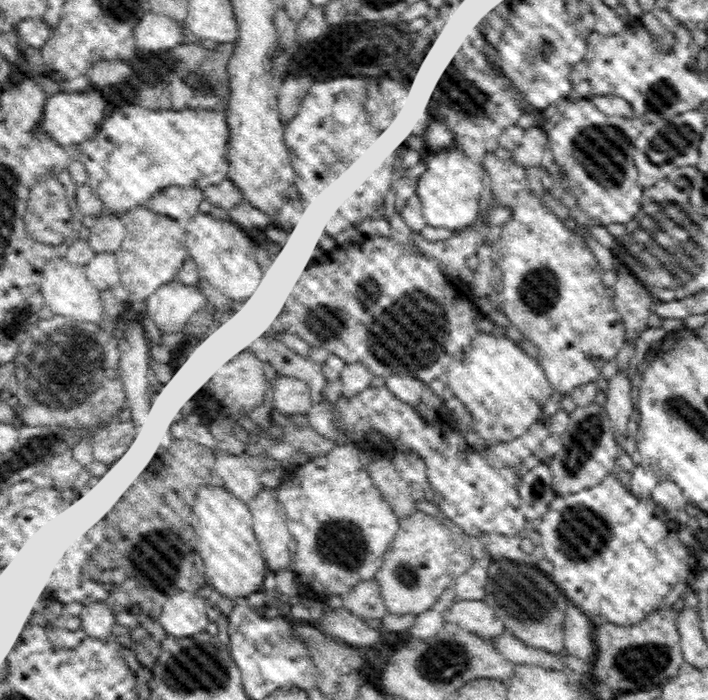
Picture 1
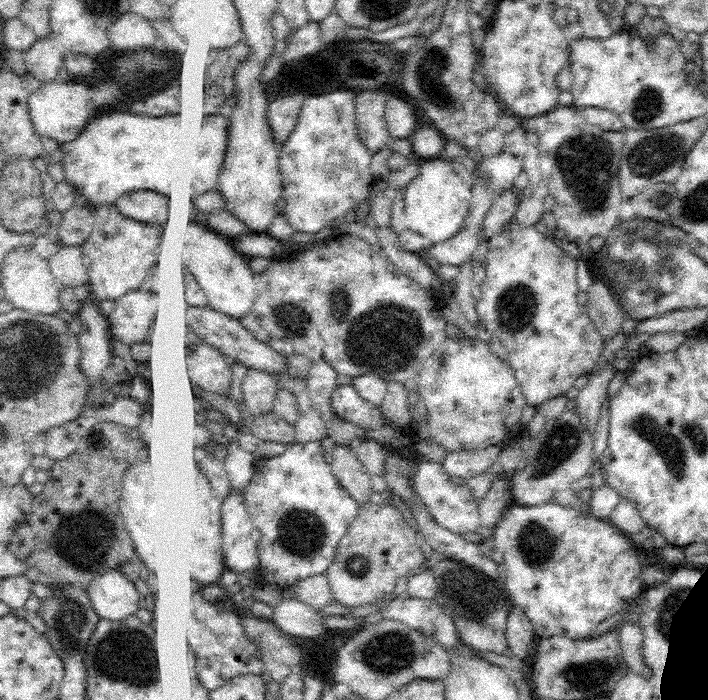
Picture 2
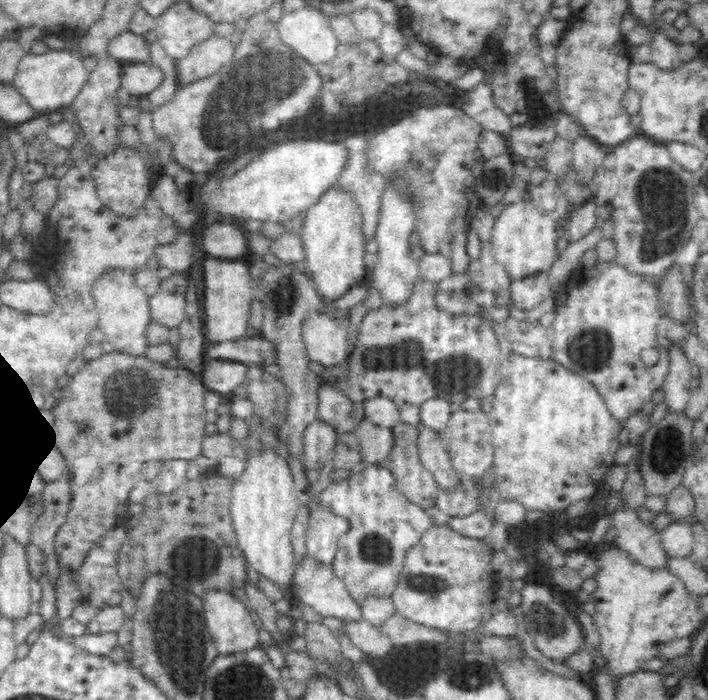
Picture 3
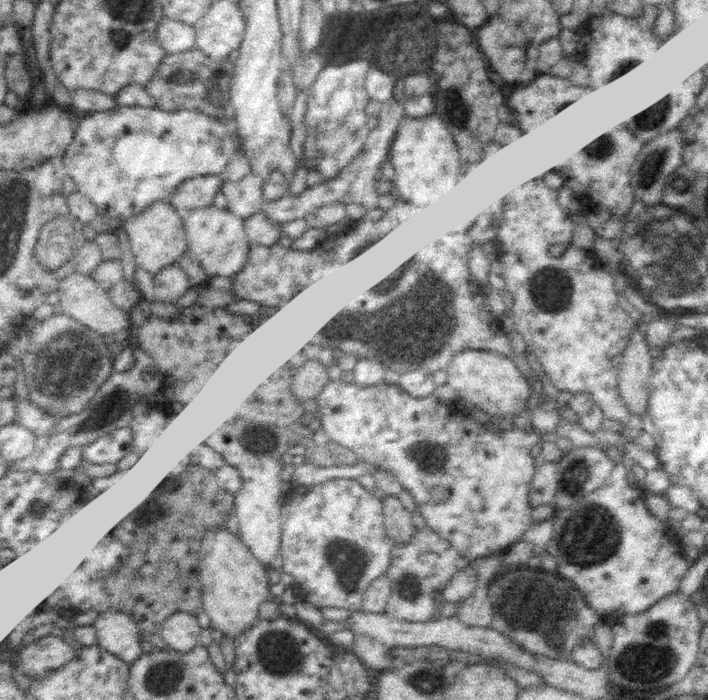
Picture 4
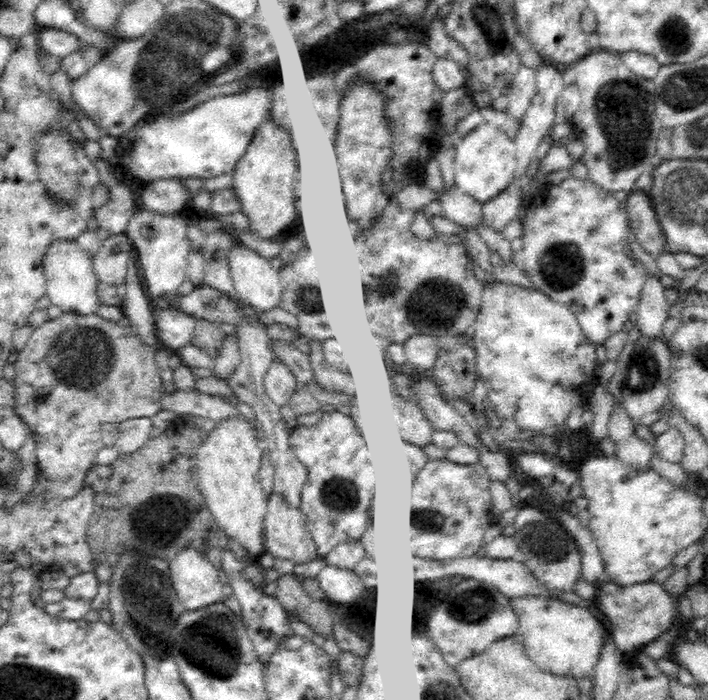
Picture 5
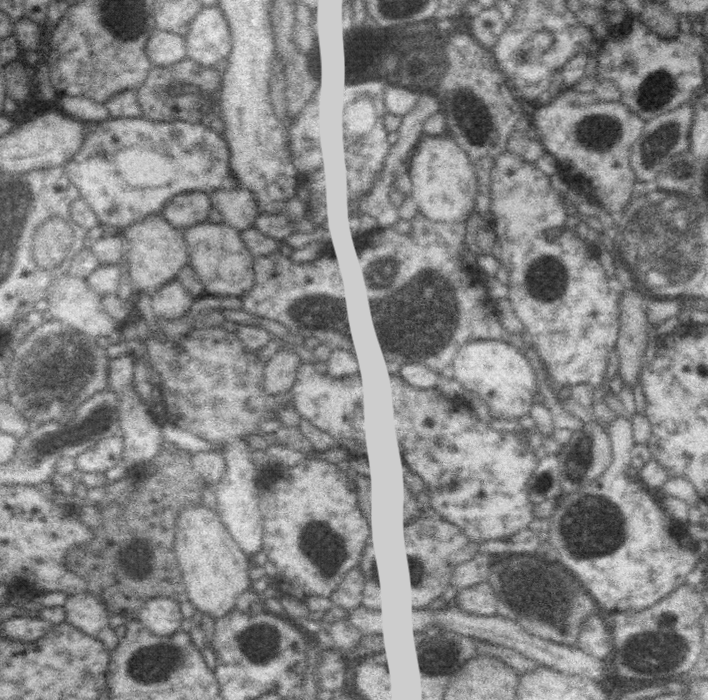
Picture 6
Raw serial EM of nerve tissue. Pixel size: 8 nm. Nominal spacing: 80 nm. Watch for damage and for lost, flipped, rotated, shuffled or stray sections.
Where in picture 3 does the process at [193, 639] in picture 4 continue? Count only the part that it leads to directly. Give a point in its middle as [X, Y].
[231, 625]

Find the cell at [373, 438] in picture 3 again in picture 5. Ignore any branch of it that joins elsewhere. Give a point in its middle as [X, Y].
[326, 377]

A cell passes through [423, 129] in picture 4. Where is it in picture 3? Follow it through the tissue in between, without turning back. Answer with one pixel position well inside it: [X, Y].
[524, 240]

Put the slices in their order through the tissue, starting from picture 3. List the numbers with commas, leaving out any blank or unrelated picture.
3, 5, 2, 1, 6, 4

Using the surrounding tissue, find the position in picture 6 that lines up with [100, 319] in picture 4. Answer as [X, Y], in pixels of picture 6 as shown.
[93, 326]

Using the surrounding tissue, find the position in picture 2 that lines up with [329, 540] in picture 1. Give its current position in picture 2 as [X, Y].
[291, 536]

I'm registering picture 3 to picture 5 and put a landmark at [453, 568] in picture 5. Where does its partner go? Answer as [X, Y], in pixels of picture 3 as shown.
[454, 638]

